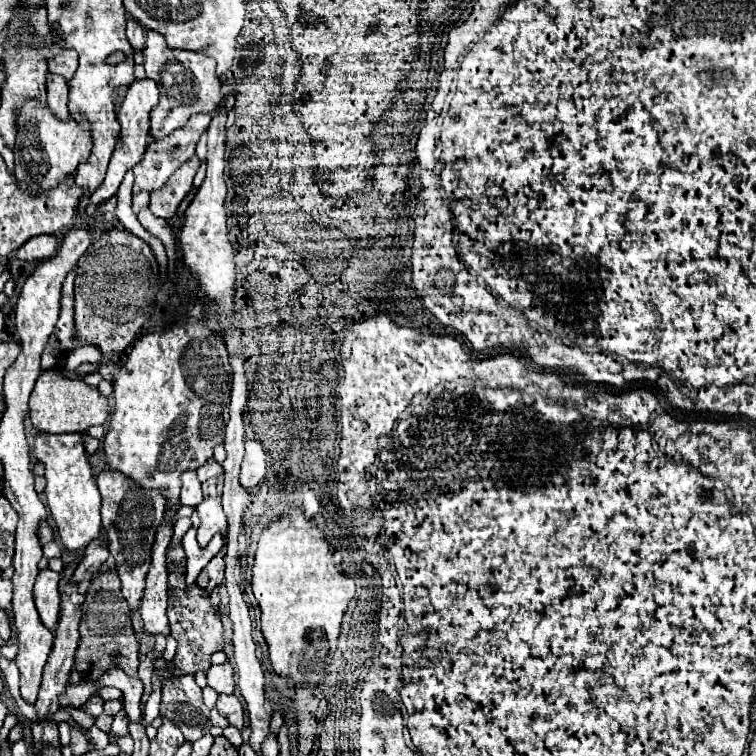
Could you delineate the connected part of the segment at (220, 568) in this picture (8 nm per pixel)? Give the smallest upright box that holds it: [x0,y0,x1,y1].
[197,552,225,592]

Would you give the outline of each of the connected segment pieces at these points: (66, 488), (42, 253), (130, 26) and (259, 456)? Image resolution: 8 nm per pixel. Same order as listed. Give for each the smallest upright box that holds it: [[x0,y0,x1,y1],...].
[[35,432,101,552],[17,234,57,260],[125,16,145,50],[239,442,266,488]]

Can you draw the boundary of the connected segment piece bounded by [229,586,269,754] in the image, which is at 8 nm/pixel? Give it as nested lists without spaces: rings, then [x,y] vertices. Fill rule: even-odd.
[[[233,586],[229,590],[229,618],[233,624],[233,656],[235,656],[235,664],[237,664],[237,686],[247,702],[247,712],[249,712],[249,728],[251,728],[251,736],[249,736],[249,744],[251,748],[259,754],[261,752],[261,744],[263,740],[269,736],[269,716],[265,712],[265,690],[263,690],[263,670],[261,664],[255,656],[255,642],[251,638],[251,618],[249,618],[249,608],[241,598],[241,590],[237,586]]]

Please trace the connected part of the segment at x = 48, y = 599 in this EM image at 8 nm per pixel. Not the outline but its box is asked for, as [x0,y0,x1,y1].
[35,568,61,630]

